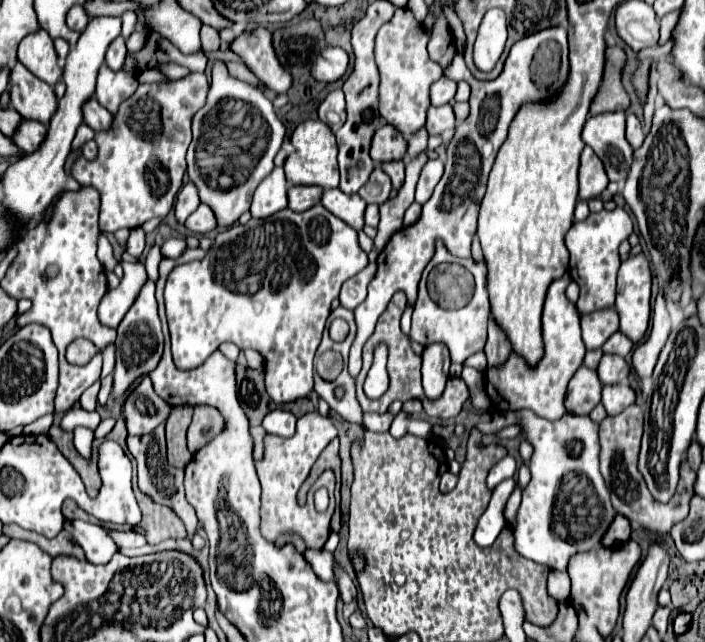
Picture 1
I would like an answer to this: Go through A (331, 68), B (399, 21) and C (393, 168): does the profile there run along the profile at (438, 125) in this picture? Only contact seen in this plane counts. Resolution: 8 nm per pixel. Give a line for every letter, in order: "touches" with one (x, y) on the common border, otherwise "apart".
A: apart
B: touches (426, 115)
C: apart

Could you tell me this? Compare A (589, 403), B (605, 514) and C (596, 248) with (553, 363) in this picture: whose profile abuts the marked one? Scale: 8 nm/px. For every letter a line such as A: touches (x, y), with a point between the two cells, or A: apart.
A: touches (566, 388)
B: touches (545, 417)
C: touches (577, 309)

